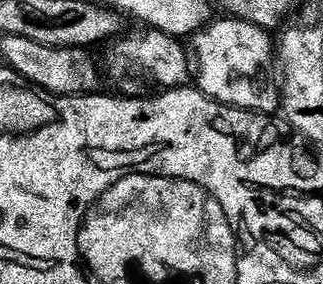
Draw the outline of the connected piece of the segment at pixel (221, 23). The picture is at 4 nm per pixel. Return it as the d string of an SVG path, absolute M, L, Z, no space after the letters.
M232 17L214 18L191 36L193 63L197 66L196 90L208 99L244 111L273 115L279 107L279 87L273 84L275 39L266 28Z

